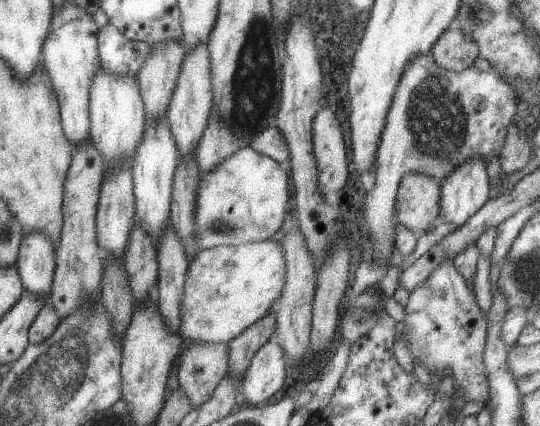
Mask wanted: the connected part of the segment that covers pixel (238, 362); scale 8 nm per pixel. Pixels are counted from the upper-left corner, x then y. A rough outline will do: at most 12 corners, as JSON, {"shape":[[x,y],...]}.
{"shape":[[263,314],[227,342],[228,372],[243,378],[251,356],[275,330]]}

